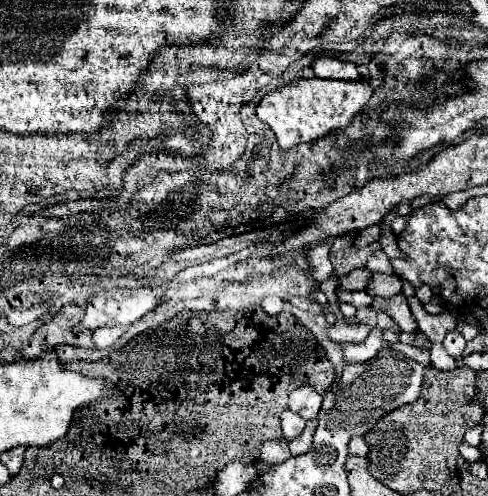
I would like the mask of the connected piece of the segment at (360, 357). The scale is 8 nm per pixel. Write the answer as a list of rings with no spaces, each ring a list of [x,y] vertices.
[[[373,329],[373,333],[369,333],[369,337],[363,343],[343,343],[341,347],[345,363],[367,363],[383,347],[381,331]]]

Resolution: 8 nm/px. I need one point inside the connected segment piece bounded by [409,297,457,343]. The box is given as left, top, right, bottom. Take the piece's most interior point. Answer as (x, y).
(434, 326)

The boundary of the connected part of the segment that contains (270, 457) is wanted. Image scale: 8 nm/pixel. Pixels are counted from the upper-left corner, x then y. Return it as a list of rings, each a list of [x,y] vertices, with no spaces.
[[[271,439],[271,441],[265,441],[263,443],[263,449],[261,449],[261,457],[259,461],[267,461],[267,463],[283,463],[291,457],[289,453],[289,443],[287,439]]]

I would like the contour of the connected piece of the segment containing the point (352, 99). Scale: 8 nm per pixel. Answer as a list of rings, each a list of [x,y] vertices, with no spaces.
[[[295,79],[291,85],[267,93],[257,105],[257,117],[265,123],[265,113],[271,115],[271,131],[275,133],[281,149],[291,149],[299,143],[321,139],[331,131],[345,129],[351,119],[363,109],[373,95],[367,81],[335,81],[335,79]]]

